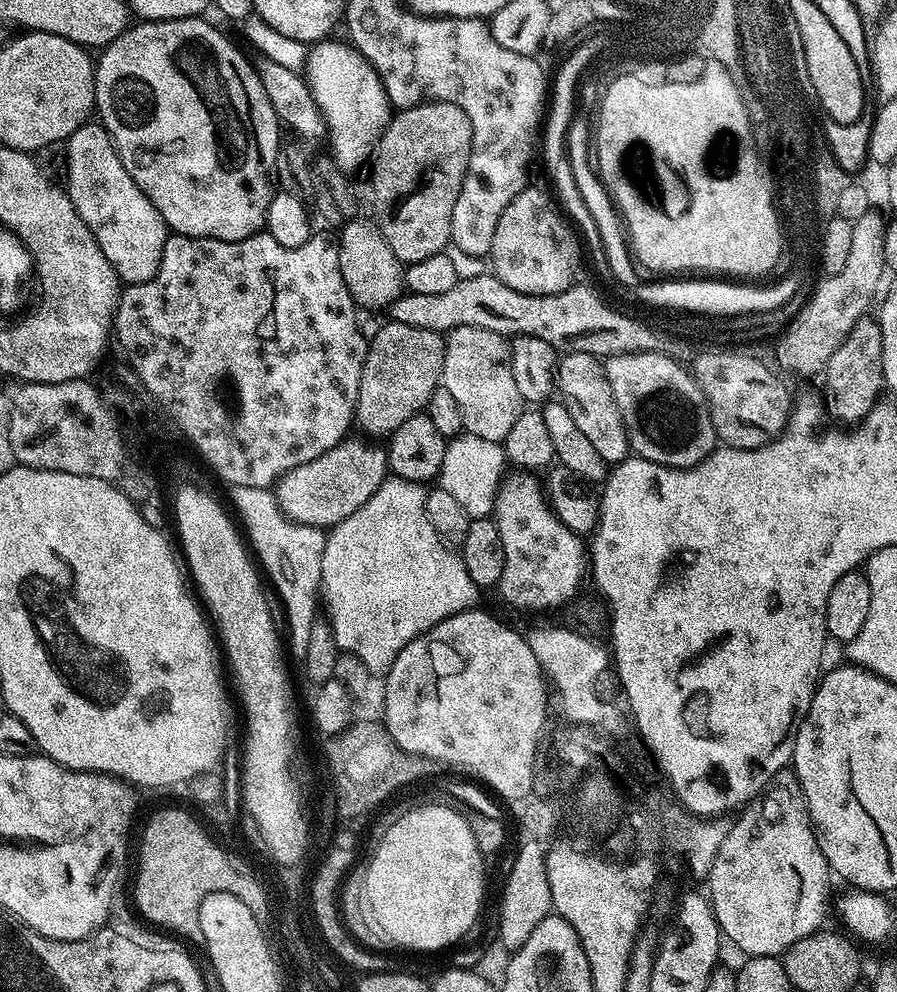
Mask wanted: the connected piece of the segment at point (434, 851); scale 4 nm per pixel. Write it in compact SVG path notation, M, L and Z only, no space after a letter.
M422 806L410 809L399 818L371 855L376 864L367 861L362 878L368 881L368 896L372 896L372 908L380 916L380 924L388 928L389 941L413 948L416 952L436 952L448 948L460 940L476 924L480 916L480 903L484 900L484 862L467 819L461 813L445 806Z

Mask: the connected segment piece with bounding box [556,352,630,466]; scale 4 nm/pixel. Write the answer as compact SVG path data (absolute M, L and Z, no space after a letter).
M570 352L561 355L556 366L556 388L559 399L574 417L574 423L582 429L582 434L586 434L586 439L594 446L594 450L598 450L598 454L602 454L605 464L615 466L622 463L623 460L629 459L630 449L626 426L622 414L618 410L618 402L614 402L614 390L610 390L610 382L601 357L591 356L585 352Z

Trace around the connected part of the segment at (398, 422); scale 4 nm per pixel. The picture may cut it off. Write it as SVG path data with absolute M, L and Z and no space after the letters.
M393 320L384 322L376 333L371 333L366 362L362 366L355 423L361 424L365 428L363 431L371 437L385 437L398 430L406 418L421 415L427 409L434 390L441 387L445 343L441 333Z

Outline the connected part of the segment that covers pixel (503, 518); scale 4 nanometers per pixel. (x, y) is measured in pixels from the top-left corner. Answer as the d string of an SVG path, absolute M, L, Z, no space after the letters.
M512 475L501 483L494 509L504 555L498 593L506 603L530 612L540 612L543 608L563 609L577 595L576 587L586 576L585 541L557 519L535 475Z

